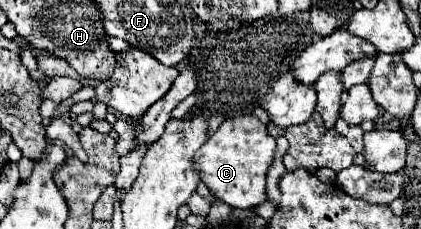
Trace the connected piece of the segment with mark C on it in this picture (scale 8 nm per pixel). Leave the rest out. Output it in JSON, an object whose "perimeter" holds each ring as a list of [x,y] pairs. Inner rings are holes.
{"perimeter":[[[254,115],[226,119],[218,131],[196,151],[194,161],[202,183],[230,207],[248,209],[266,201],[266,173],[274,161],[276,139],[268,135],[266,125]]]}

